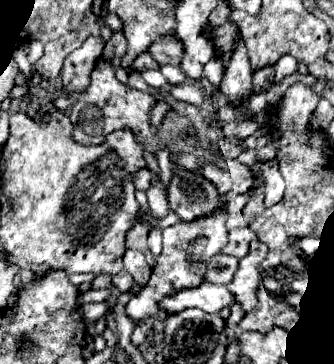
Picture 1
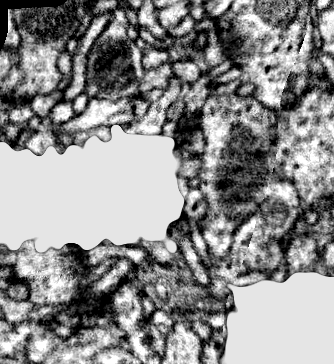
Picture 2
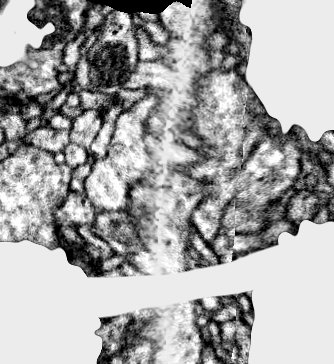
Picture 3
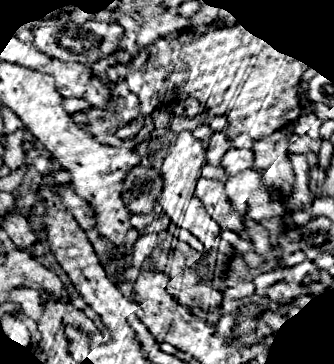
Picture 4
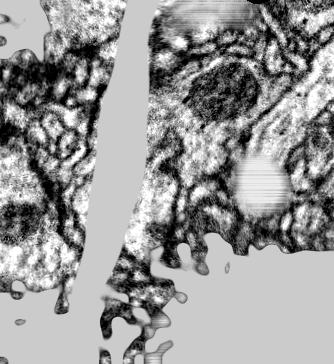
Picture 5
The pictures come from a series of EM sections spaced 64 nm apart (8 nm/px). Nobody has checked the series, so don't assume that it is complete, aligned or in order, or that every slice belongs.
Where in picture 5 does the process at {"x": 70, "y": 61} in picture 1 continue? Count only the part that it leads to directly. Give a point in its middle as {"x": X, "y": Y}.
{"x": 307, "y": 220}

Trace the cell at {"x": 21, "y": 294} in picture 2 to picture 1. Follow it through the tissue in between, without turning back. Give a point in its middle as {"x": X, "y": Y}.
{"x": 322, "y": 114}

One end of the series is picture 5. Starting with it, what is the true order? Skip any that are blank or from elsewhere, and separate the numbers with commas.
5, 4, 3, 2, 1

